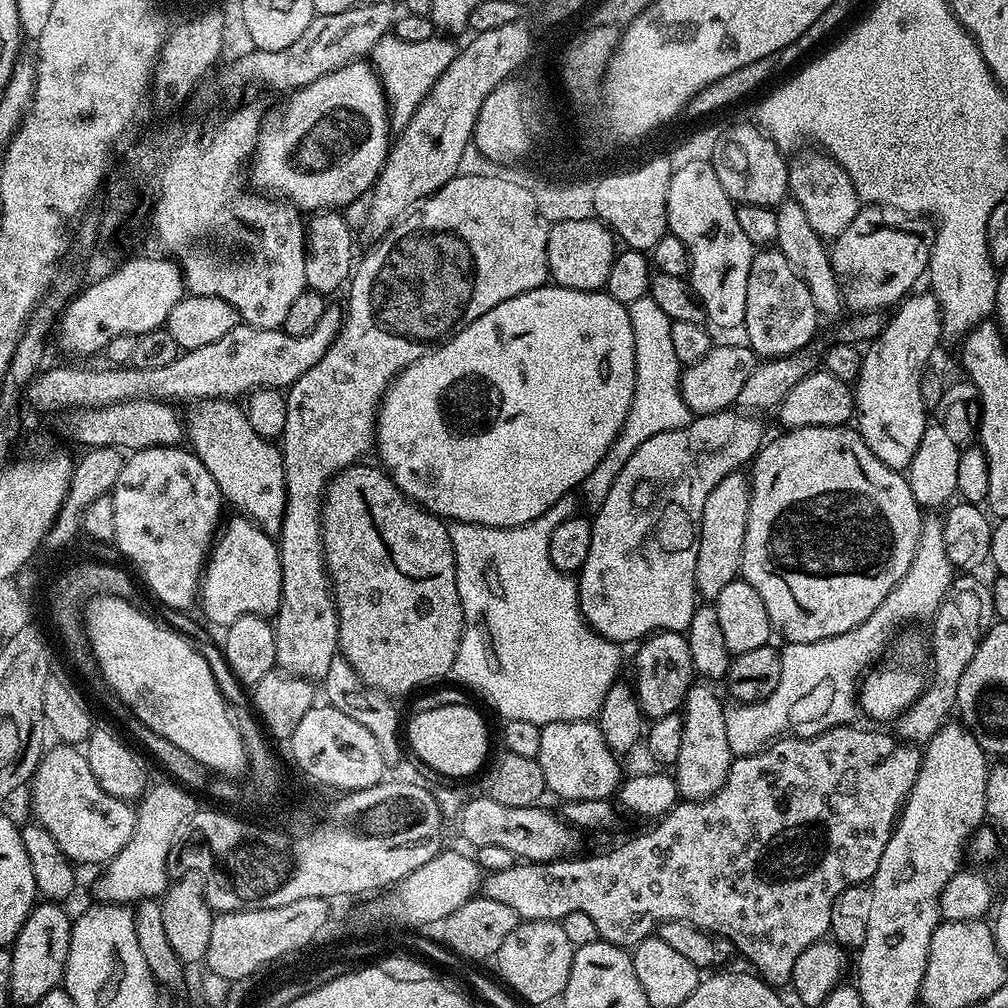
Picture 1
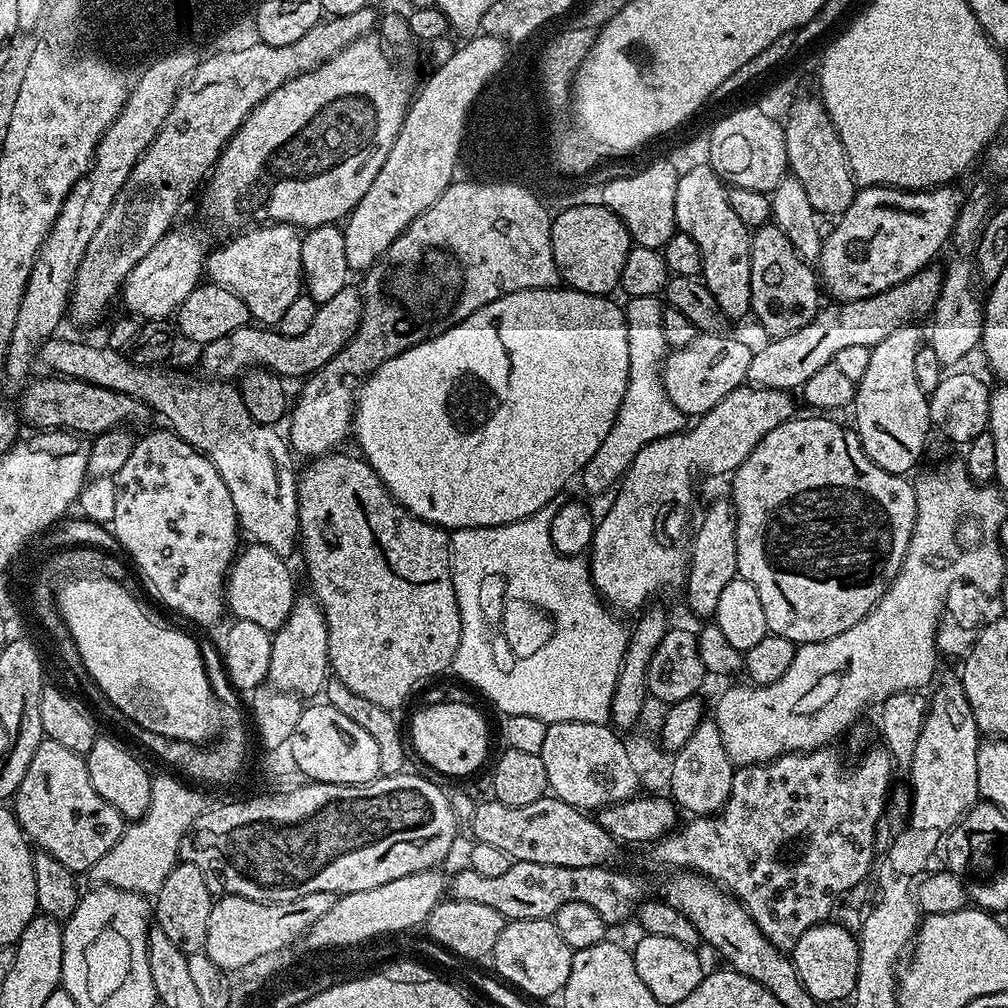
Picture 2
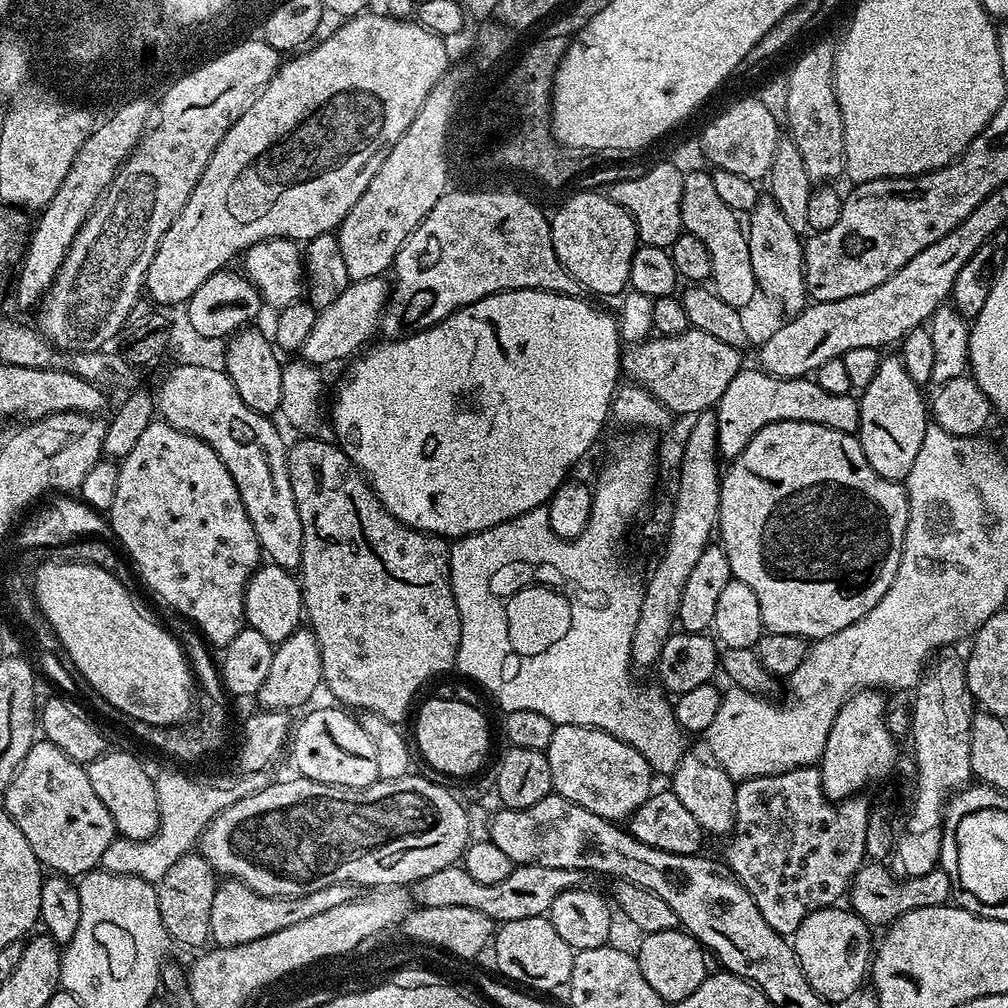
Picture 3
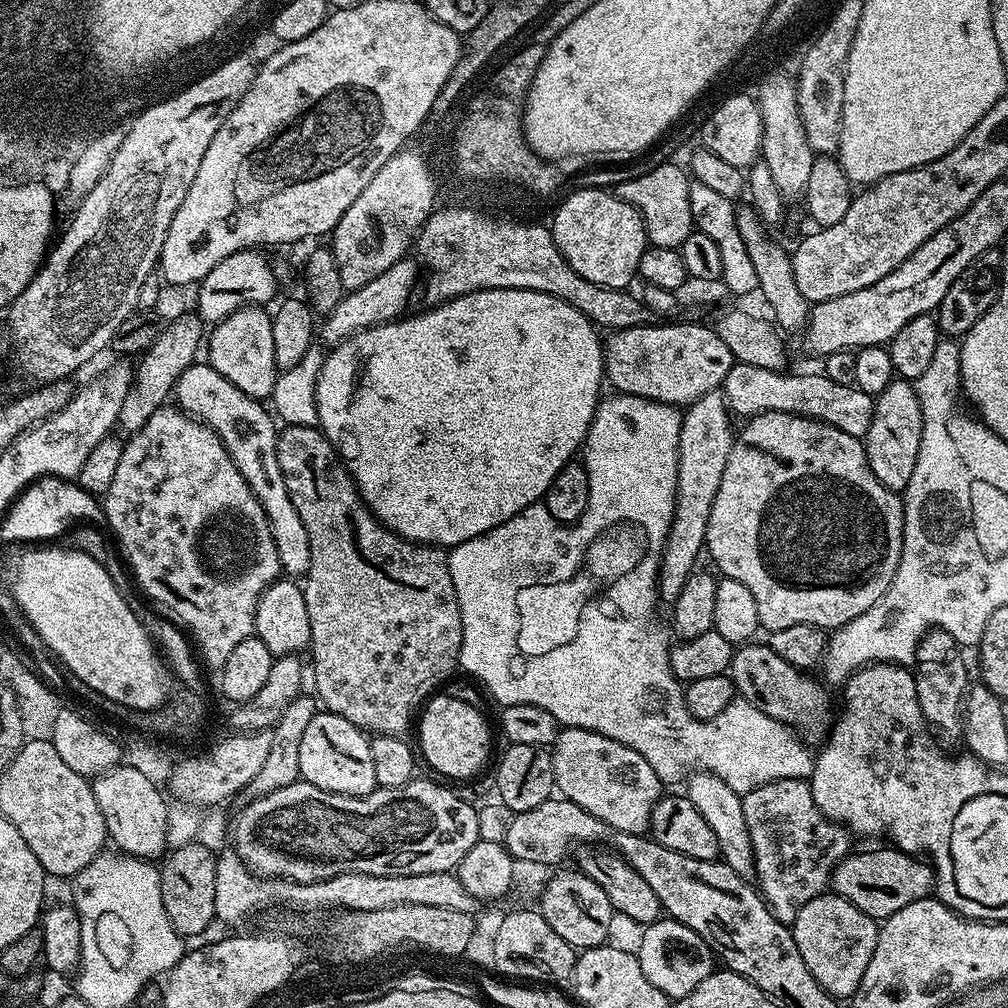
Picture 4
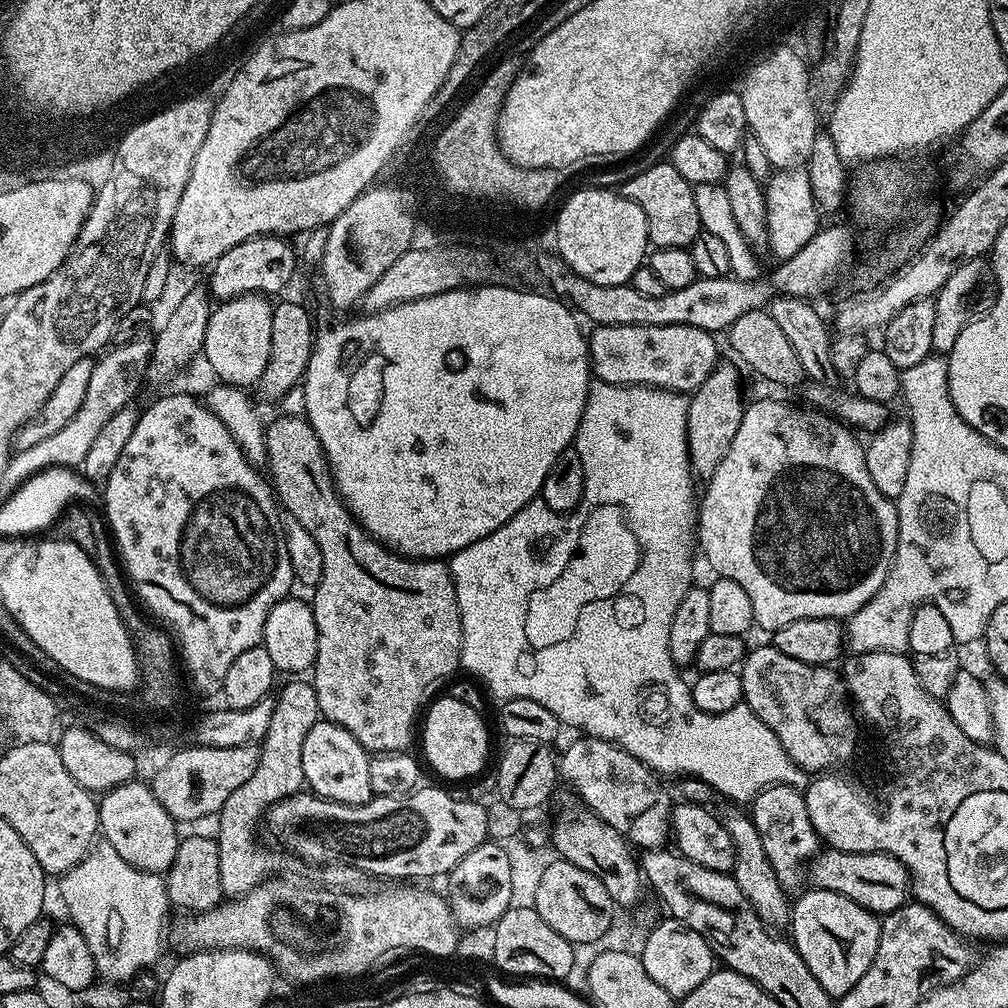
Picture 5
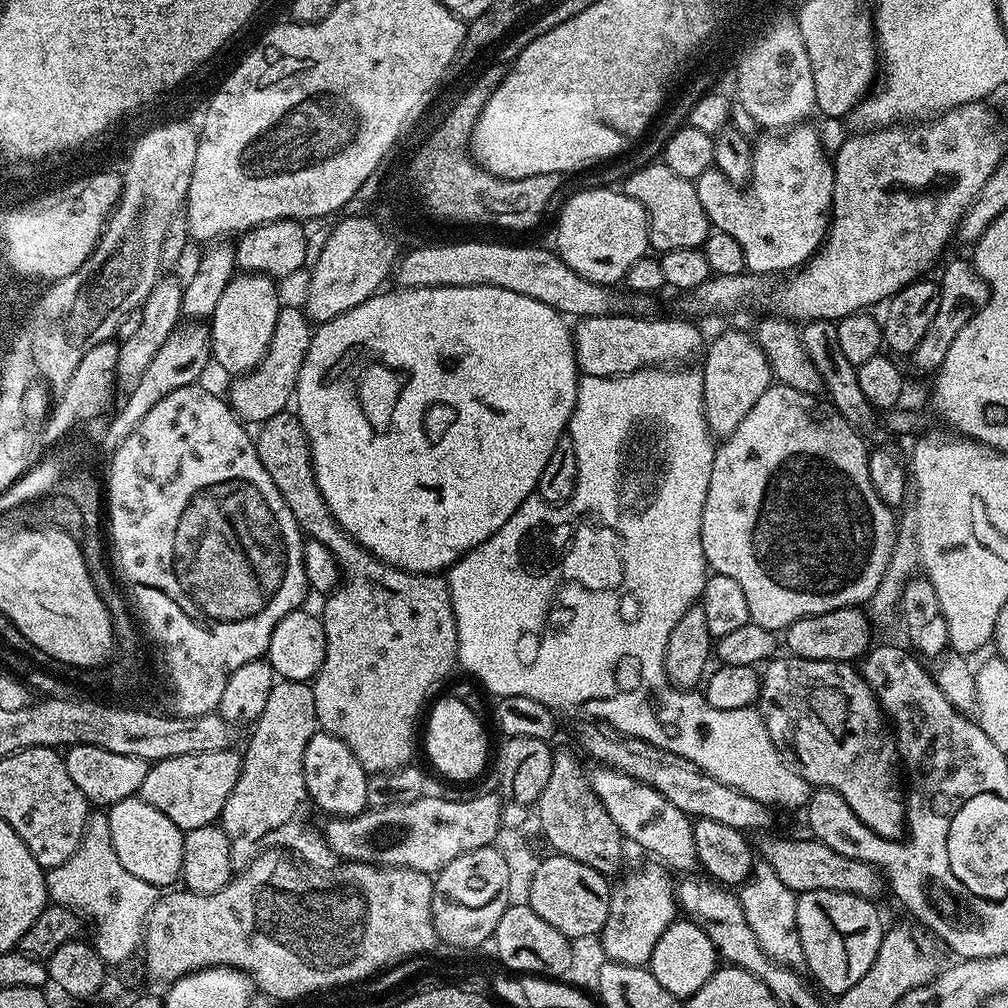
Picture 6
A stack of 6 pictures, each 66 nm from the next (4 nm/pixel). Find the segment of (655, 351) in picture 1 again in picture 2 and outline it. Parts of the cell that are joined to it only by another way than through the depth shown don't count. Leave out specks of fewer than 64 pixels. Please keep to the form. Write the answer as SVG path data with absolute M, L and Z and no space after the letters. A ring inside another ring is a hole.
M634 296L627 303L623 305L626 342L630 342L630 374L626 382L626 394L622 398L622 406L618 406L618 414L614 418L614 426L610 426L610 434L606 434L602 446L598 446L594 458L586 462L578 477L578 484L592 496L600 496L608 491L611 493L624 479L625 472L634 462L638 450L642 450L642 446L658 438L675 436L686 428L684 412L674 406L664 389L662 365L670 351L666 333L662 331L665 305L660 296Z

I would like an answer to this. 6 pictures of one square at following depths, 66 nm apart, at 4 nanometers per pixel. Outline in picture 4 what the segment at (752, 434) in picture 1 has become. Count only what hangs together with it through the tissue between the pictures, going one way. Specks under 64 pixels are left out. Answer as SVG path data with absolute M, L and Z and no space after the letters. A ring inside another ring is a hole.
M733 363L722 385L724 403L728 405L729 413L736 418L751 418L764 412L789 412L795 416L821 420L823 424L842 430L842 434L864 437L872 421L873 397L857 388L855 383L834 382L829 376L816 372L784 376L780 372L762 370L762 366Z

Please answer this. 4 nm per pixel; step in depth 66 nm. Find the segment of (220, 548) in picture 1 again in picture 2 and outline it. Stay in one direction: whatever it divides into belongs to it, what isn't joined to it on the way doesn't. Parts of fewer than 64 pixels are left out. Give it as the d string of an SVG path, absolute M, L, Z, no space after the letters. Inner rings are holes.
M255 542L247 546L239 549L228 570L226 608L229 613L233 612L236 620L254 622L262 626L262 630L275 634L286 622L286 618L290 618L298 589L292 581L292 572L288 569L289 561L285 557L274 554L274 550Z

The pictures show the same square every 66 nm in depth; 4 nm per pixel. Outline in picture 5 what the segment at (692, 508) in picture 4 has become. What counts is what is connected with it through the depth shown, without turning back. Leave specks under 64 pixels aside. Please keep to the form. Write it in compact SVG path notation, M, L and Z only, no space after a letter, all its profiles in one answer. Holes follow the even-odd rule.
M717 363L710 378L691 393L688 402L688 455L692 457L692 470L697 477L707 478L718 470L718 462L726 458L730 442L734 442L734 434L742 426L746 399L740 393L741 369L732 364Z

